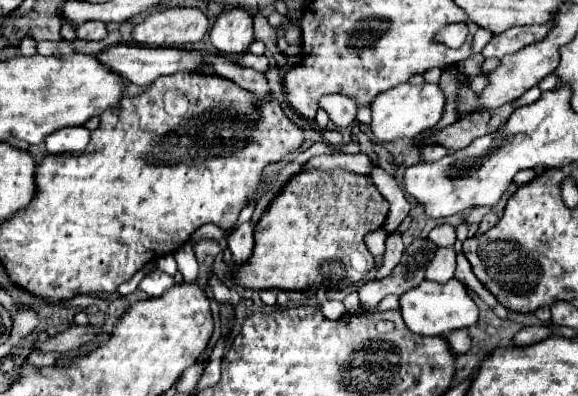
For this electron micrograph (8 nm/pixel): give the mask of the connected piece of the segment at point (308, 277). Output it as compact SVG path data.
M311 169L307 173L293 175L281 189L281 193L271 201L259 223L255 225L255 253L247 265L237 265L233 269L233 281L245 289L283 289L283 291L305 291L305 289L349 289L359 283L369 269L375 267L373 255L367 251L363 237L383 225L387 217L389 203L375 189L371 177L357 175L345 169L331 169L323 173L313 173L321 169Z

